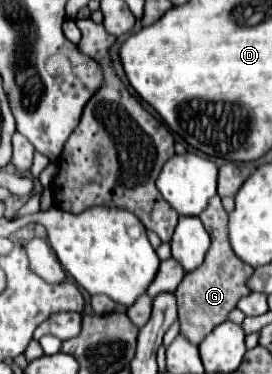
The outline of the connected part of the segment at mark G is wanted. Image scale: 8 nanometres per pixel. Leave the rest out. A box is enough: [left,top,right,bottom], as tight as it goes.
[176,197,252,345]

